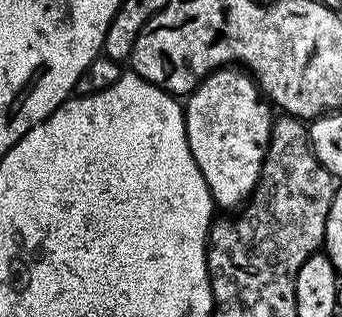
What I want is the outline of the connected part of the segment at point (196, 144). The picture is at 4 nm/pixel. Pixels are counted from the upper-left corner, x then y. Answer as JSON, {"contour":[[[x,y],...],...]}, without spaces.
{"contour":[[[240,67],[216,69],[187,94],[184,105],[186,139],[190,143],[194,163],[198,163],[198,171],[202,171],[202,179],[206,179],[206,187],[219,208],[221,205],[224,209],[232,209],[231,211],[239,210],[256,190],[264,166],[264,156],[272,141],[273,120],[273,106],[260,92],[252,74]]]}

